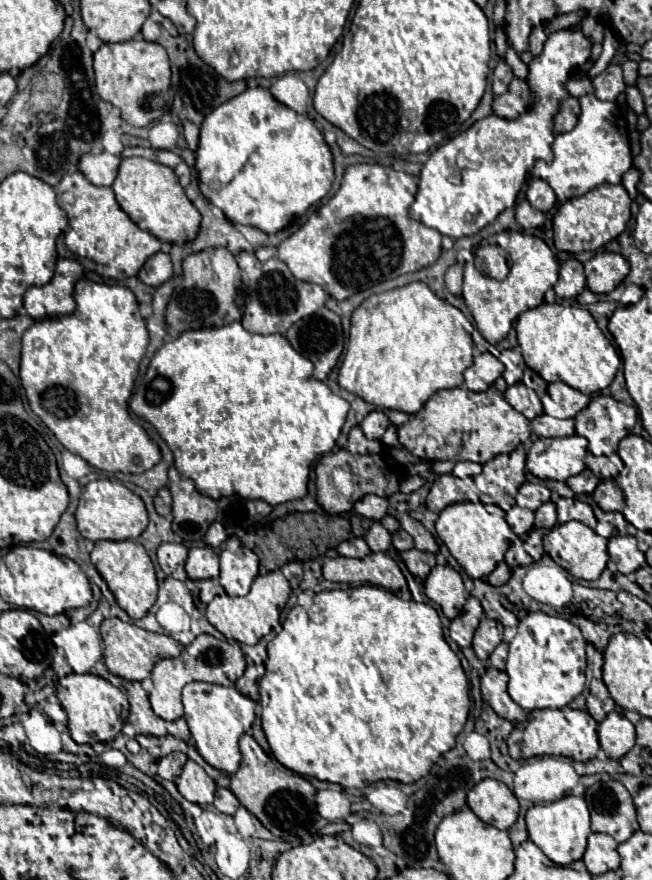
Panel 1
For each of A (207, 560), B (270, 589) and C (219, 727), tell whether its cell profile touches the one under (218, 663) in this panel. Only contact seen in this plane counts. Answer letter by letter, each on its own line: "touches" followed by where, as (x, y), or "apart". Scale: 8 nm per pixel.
A: apart
B: touches (233, 640)
C: touches (199, 681)

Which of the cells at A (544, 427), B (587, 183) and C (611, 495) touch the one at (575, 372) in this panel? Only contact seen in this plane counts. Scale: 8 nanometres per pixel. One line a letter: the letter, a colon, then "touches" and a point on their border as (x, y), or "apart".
A: apart
B: apart
C: apart

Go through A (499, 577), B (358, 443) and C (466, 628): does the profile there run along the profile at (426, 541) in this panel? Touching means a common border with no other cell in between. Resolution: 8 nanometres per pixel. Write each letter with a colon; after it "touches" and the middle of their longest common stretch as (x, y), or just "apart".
A: apart
B: apart
C: apart

